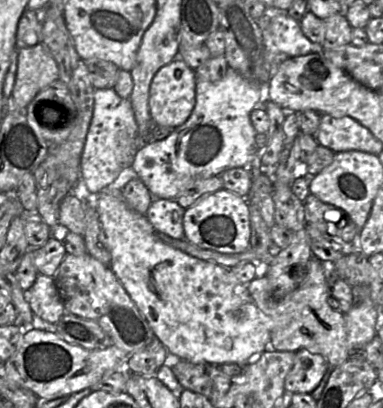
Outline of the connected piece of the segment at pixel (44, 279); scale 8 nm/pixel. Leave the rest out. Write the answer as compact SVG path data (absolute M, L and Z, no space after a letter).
M38 274L34 284L26 292L30 308L39 318L54 324L65 313L63 302L52 277Z

